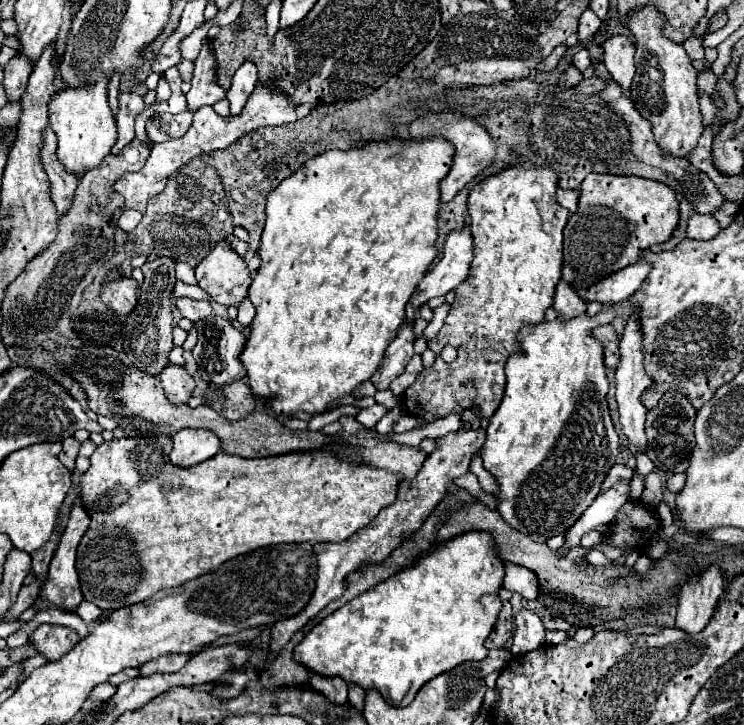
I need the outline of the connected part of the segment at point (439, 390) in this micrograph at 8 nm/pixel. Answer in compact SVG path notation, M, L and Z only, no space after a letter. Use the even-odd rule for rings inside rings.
M515 153L515 161L511 165L507 165L503 171L487 177L485 181L477 183L473 189L471 189L471 195L469 195L469 201L467 201L467 207L469 207L469 227L471 227L471 233L473 233L473 253L475 253L475 259L471 261L471 269L469 269L469 275L467 279L455 289L455 301L451 305L451 311L445 319L445 325L439 329L439 333L429 341L429 347L435 351L435 353L441 353L443 347L451 345L457 349L457 359L453 363L445 363L445 361L435 361L433 367L427 371L423 371L417 381L403 393L403 403L407 405L407 411L415 417L421 417L423 421L435 421L435 419L441 419L449 413L461 413L465 407L481 407L481 413L483 417L491 417L501 399L503 399L503 393L505 393L505 363L509 359L511 353L517 351L517 331L523 327L523 325L531 325L531 323L541 323L543 317L545 317L545 309L553 303L553 291L555 291L555 285L557 281L561 279L561 269L563 269L563 229L565 229L565 223L569 219L569 211L563 209L559 203L557 203L557 197L555 197L555 191L559 189L559 171L555 171L551 167L551 163L543 163L543 165L533 165L527 157Z

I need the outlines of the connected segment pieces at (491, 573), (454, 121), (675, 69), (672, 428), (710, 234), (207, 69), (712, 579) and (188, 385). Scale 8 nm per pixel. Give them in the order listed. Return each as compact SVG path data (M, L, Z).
M463 533L463 537L455 537L455 541L447 541L447 545L437 545L423 553L411 569L391 575L387 581L367 589L367 593L361 593L323 619L305 635L303 643L299 643L295 659L303 661L311 671L331 677L339 675L347 683L357 683L363 689L375 687L387 701L405 707L429 679L463 661L481 661L487 657L485 639L493 631L503 607L497 595L501 583L503 559L491 549L491 537L487 537L487 533Z
M443 113L443 115L425 115L421 119L417 119L415 123L411 123L409 127L411 139L413 141L423 141L427 137L435 137L441 135L447 141L453 143L455 147L455 155L453 155L453 165L447 173L447 177L441 181L441 203L449 203L473 177L477 177L477 173L481 169L485 169L493 157L495 157L495 143L491 141L491 137L487 135L485 127L475 123L469 117L461 117L461 115L453 115L453 113Z
M645 5L643 9L625 15L623 25L633 33L637 41L637 73L635 81L631 83L631 101L635 103L637 111L653 125L659 147L671 155L685 157L697 145L705 129L697 101L697 71L683 45L663 35L665 21L667 19L663 19L655 5Z
M665 393L655 409L649 409L647 413L647 455L655 463L655 469L661 473L679 473L685 471L691 461L691 449L695 447L695 407L683 393Z
M693 215L689 219L687 237L691 237L691 239L713 239L719 231L721 231L721 225L719 225L719 221L715 217Z
M211 39L203 41L201 53L195 59L195 71L193 71L193 79L191 79L191 89L185 95L187 97L187 109L199 109L203 105L215 105L217 101L227 97L227 91L219 89L219 85L215 85L215 55L211 53L211 47L207 45L207 41L211 41Z
M711 565L711 569L707 569L707 573L699 577L699 581L683 585L675 625L689 633L701 631L709 623L723 591L725 591L725 581L723 577L719 577L715 565Z
M169 363L163 373L159 375L161 385L165 389L165 395L171 403L187 403L195 389L193 375L185 369L185 365L173 365Z

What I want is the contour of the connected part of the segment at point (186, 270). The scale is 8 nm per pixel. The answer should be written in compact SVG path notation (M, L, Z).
M177 263L177 265L175 265L175 271L177 271L177 279L179 279L179 281L183 281L183 283L187 283L187 285L195 285L195 283L197 283L195 273L193 273L193 269L191 269L187 263Z

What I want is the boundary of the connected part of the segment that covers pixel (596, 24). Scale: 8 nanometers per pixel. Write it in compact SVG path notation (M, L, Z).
M587 7L579 19L579 29L577 29L577 35L579 35L579 41L587 43L591 41L593 33L601 27L601 19L595 17L595 13L591 11L591 7Z

